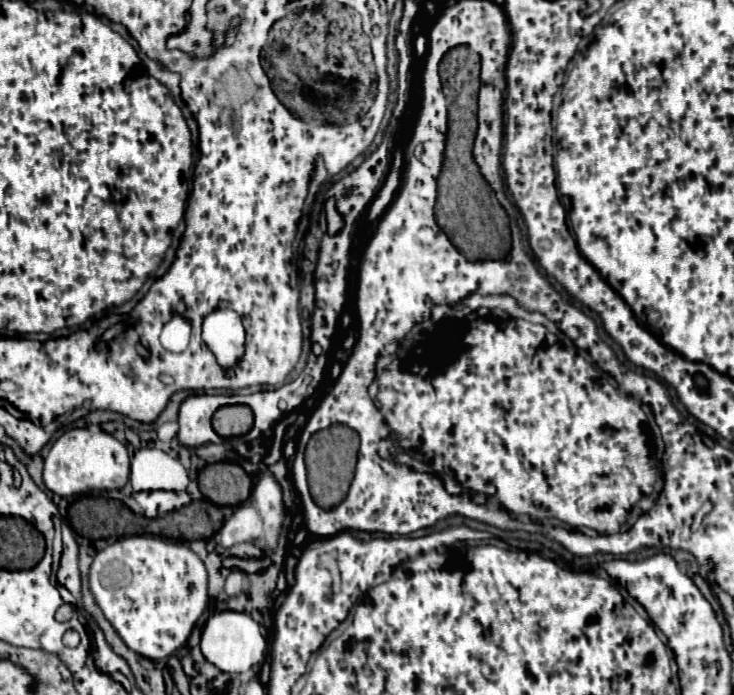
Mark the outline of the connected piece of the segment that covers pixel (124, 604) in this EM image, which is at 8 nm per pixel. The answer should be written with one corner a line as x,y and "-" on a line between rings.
149,534
117,539
99,551
89,569
89,587
127,647
153,661
167,659
189,639
209,599
203,561
178,539

